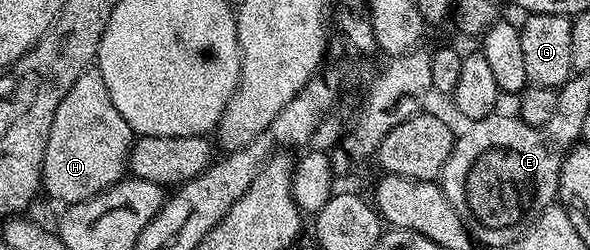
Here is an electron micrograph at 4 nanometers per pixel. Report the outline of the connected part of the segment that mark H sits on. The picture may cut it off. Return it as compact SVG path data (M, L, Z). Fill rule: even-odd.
M96 67L85 69L68 87L68 95L60 99L56 115L52 119L52 131L48 131L48 143L44 147L42 164L42 189L51 202L63 206L75 205L84 199L92 199L123 180L128 173L130 149L136 140L133 129L124 123L108 87L104 87L104 75Z

